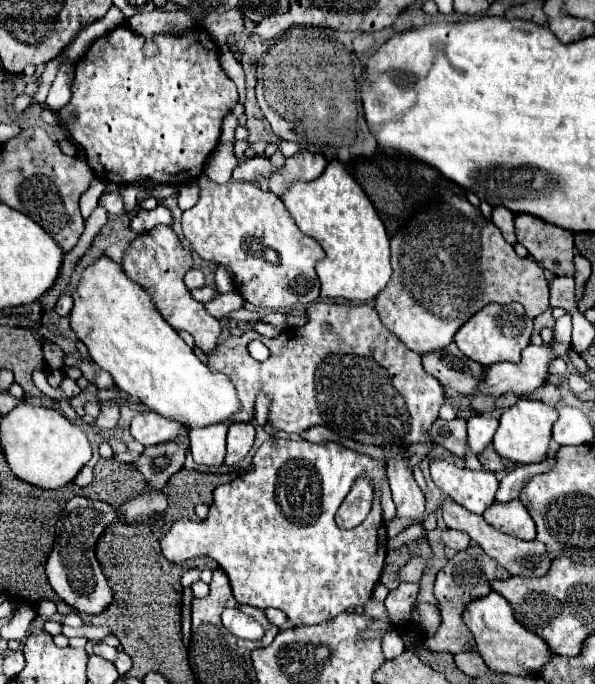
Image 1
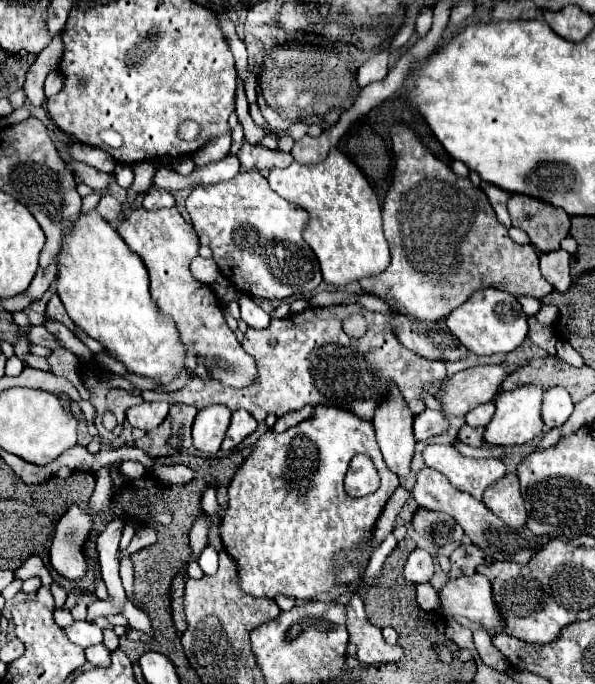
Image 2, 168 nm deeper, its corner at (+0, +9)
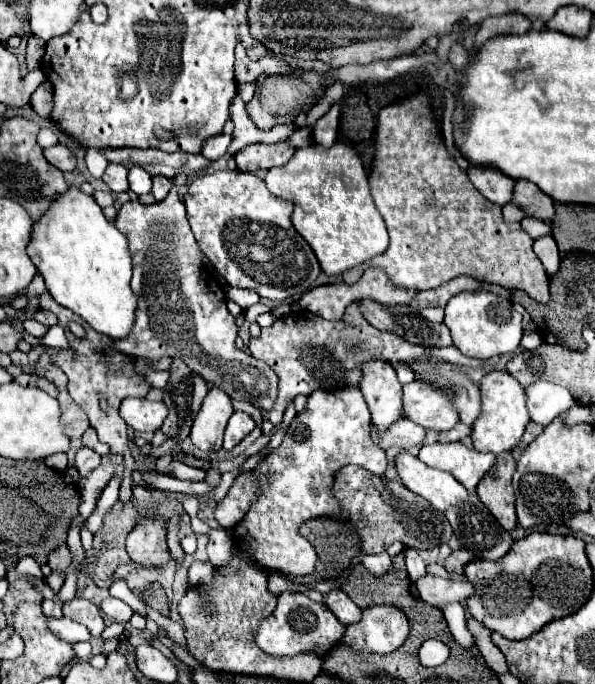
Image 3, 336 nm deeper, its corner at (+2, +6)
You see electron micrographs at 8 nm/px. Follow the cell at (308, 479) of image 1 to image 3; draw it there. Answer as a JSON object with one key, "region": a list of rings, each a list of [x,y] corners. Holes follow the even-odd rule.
{"region":[[[359,389],[311,393],[305,411],[291,421],[281,447],[253,469],[261,493],[257,493],[245,517],[233,527],[235,547],[239,551],[249,551],[251,561],[267,571],[299,577],[313,573],[317,553],[313,545],[299,535],[299,527],[323,515],[339,517],[343,505],[331,493],[335,473],[343,465],[355,463],[377,477],[385,477],[385,451],[373,443],[369,429],[371,415]]]}

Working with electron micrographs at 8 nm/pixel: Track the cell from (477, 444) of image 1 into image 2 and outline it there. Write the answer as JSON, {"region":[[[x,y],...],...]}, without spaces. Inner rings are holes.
{"region":[[[485,402],[483,406],[477,406],[475,410],[471,410],[465,420],[469,426],[487,426],[489,420],[493,418],[493,412],[495,412],[495,404],[493,402]]]}

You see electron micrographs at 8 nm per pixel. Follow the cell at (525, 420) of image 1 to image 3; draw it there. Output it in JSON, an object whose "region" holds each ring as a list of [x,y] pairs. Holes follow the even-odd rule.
{"region":[[[491,371],[481,379],[481,417],[473,425],[473,445],[477,451],[491,451],[495,455],[511,451],[523,437],[527,423],[531,421],[527,411],[525,389],[507,373]]]}

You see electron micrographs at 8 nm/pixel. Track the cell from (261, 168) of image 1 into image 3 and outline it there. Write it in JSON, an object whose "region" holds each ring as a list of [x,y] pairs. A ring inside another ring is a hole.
{"region":[[[275,143],[275,145],[249,145],[235,153],[235,161],[239,171],[269,171],[271,167],[285,165],[293,157],[295,149],[285,145],[285,143]]]}

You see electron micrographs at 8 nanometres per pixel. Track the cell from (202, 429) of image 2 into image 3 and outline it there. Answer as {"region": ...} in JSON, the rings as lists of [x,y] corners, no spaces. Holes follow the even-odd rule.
{"region":[[[211,387],[191,427],[193,445],[203,451],[219,451],[223,445],[223,431],[231,415],[231,397],[221,389]]]}

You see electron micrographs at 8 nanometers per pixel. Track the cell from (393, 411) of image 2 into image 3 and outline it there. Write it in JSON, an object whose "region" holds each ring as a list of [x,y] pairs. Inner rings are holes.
{"region":[[[367,361],[363,365],[361,393],[369,405],[373,427],[383,433],[403,417],[403,391],[395,369],[385,361]]]}

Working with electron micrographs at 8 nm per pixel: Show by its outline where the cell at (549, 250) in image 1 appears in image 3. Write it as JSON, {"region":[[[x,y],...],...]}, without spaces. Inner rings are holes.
{"region":[[[517,181],[513,189],[511,203],[525,211],[525,217],[533,217],[545,223],[551,223],[555,217],[553,199],[541,193],[541,189],[529,181]]]}

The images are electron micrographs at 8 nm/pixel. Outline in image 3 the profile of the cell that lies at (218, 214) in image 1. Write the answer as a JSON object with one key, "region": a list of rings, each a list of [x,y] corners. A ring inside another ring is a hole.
{"region":[[[243,171],[207,173],[187,187],[185,207],[199,249],[231,287],[251,289],[279,303],[315,285],[321,267],[313,249],[291,225],[293,203],[271,195],[261,177]]]}

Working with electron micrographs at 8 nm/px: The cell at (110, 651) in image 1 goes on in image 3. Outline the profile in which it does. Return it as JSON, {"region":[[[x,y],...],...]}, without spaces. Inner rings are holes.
{"region":[[[61,617],[61,619],[49,619],[49,629],[63,641],[67,643],[79,643],[79,641],[89,641],[91,639],[91,633],[85,625],[81,623],[75,623],[67,617]]]}

